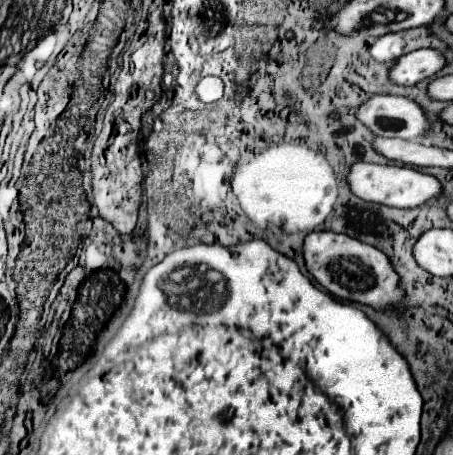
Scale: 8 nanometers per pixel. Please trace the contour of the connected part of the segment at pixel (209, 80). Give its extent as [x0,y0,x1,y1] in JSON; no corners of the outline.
[197,77,223,103]

